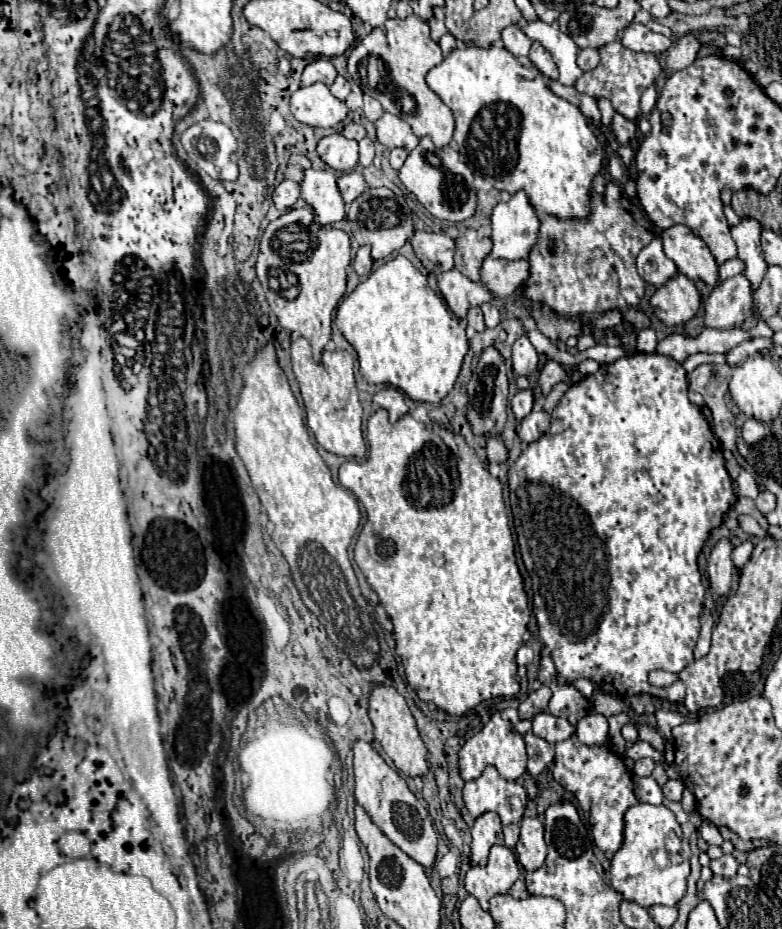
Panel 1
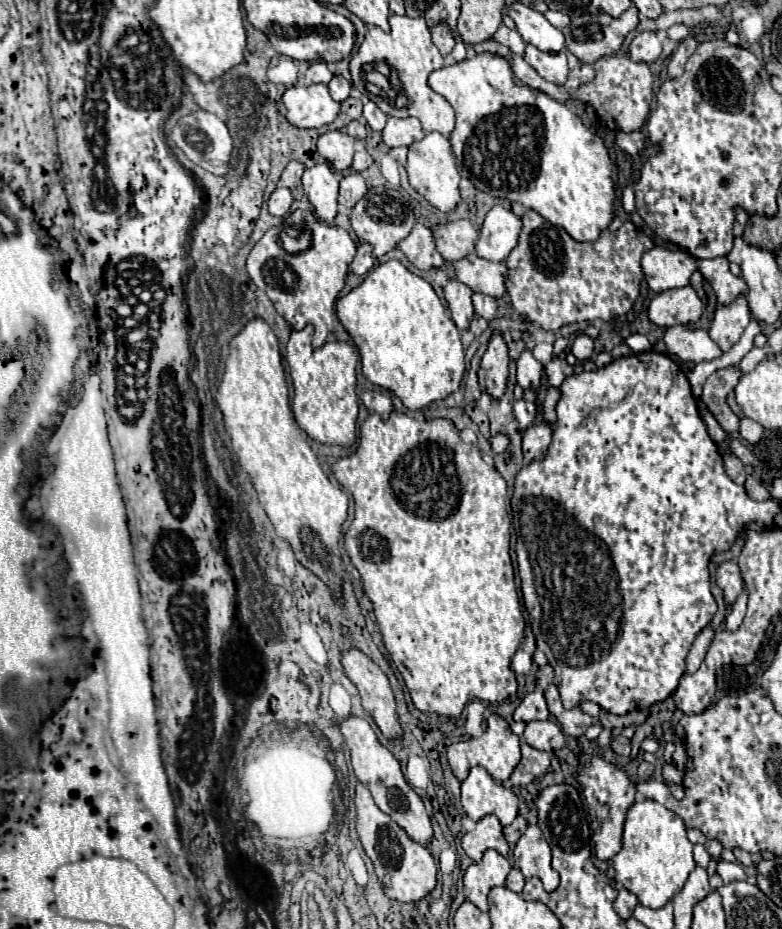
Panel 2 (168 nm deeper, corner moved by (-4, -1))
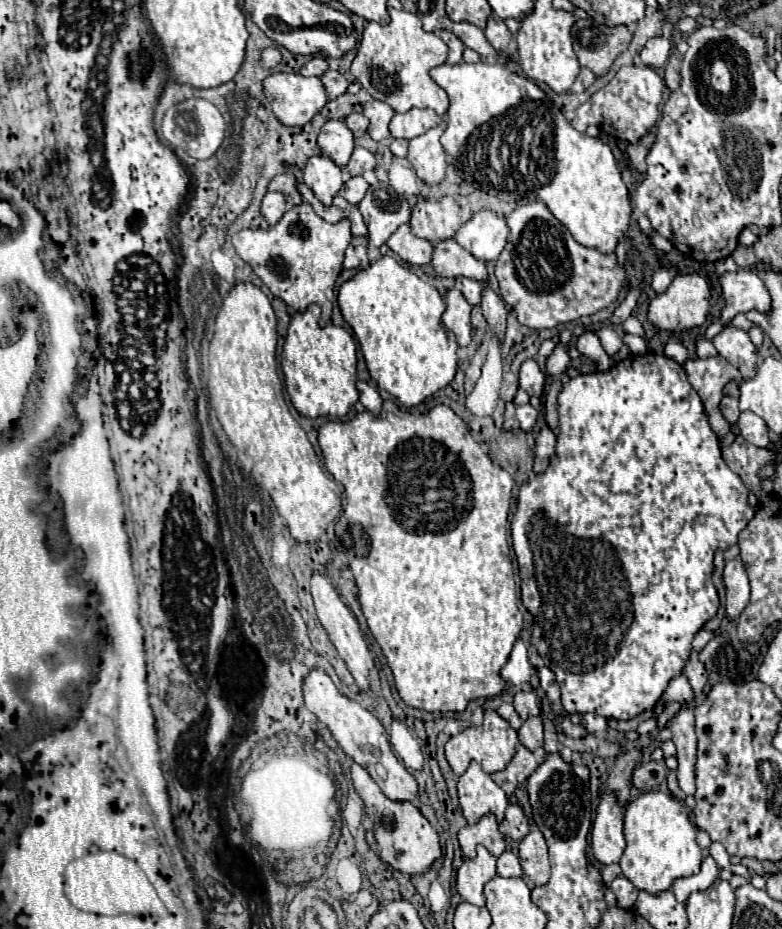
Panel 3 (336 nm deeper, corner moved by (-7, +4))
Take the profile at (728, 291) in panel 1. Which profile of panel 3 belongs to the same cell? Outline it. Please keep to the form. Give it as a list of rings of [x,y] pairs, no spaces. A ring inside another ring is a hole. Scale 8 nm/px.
[[[727,323],[719,335],[713,337],[713,345],[721,357],[737,365],[743,379],[751,379],[757,369],[757,347],[751,343],[743,329]]]

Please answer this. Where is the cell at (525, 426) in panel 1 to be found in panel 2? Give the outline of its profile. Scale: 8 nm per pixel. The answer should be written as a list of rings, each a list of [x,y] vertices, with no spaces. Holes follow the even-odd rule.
[[[536,422],[522,434],[522,450],[524,464],[544,458],[548,446],[552,442],[552,428],[548,422]]]

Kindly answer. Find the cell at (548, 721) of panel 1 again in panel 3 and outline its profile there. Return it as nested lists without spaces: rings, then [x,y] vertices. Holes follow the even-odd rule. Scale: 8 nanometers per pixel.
[[[529,717],[519,729],[519,741],[531,751],[539,751],[543,747],[543,719]]]

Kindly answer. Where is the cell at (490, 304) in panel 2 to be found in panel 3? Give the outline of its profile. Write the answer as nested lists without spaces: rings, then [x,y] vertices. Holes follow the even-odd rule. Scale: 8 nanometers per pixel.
[[[457,277],[455,279],[455,287],[463,293],[463,297],[471,303],[471,305],[479,305],[481,303],[481,293],[483,293],[483,285],[477,281],[467,281],[465,277]]]

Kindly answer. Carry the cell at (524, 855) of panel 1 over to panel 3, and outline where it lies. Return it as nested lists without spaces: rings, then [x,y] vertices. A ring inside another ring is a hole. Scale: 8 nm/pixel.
[[[531,829],[519,843],[519,859],[527,879],[533,885],[545,885],[551,877],[549,859],[547,859],[547,843],[539,829]]]

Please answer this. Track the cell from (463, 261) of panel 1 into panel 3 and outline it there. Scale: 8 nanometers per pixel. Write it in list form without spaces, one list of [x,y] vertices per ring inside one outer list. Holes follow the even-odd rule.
[[[451,197],[441,201],[419,201],[411,213],[411,229],[417,237],[431,243],[453,239],[457,229],[463,225],[459,205]]]

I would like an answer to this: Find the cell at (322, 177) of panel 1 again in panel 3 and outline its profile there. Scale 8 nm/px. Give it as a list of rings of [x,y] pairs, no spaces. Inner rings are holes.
[[[317,155],[307,161],[303,169],[303,183],[325,207],[329,207],[333,203],[333,197],[343,187],[343,173],[329,157]]]

